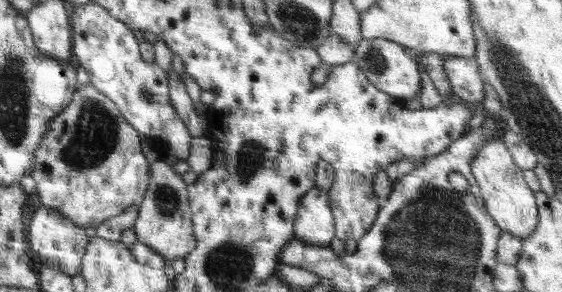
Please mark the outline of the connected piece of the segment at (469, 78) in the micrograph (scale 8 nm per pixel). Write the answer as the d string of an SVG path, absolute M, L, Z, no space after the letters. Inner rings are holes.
M450 55L442 58L445 58L444 71L456 99L466 102L472 110L475 110L475 107L480 106L485 98L485 82L479 74L475 59Z

